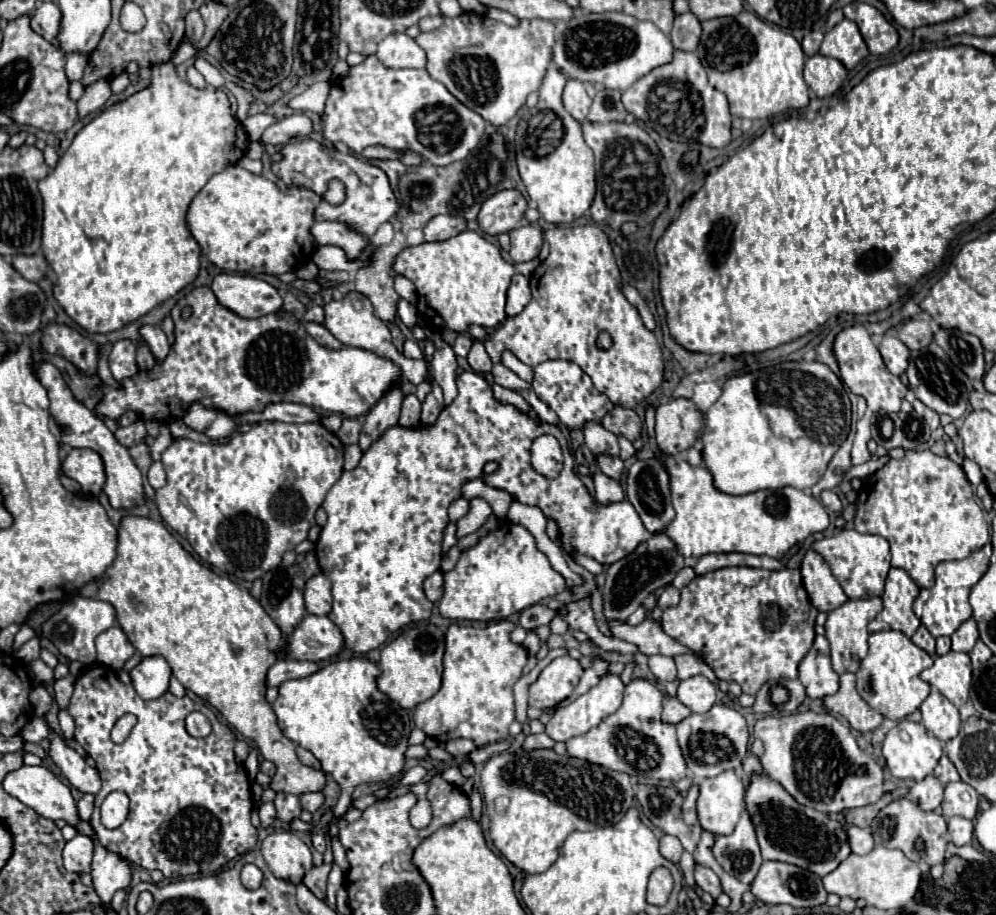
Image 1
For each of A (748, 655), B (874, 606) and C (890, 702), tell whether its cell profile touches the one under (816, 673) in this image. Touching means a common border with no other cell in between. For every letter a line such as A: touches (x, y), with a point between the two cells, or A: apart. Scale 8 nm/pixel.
A: touches (804, 656)
B: touches (830, 655)
C: apart

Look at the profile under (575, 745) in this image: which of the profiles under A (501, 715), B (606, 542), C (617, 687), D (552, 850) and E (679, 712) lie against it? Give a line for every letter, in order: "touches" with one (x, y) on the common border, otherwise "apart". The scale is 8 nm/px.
A: apart
B: apart
C: touches (603, 719)
D: touches (601, 765)
E: touches (661, 713)

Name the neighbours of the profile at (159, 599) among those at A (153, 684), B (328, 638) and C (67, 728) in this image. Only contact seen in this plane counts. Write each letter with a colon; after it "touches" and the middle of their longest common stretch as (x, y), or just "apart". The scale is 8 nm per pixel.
A: touches (163, 658)
B: touches (286, 647)
C: apart

